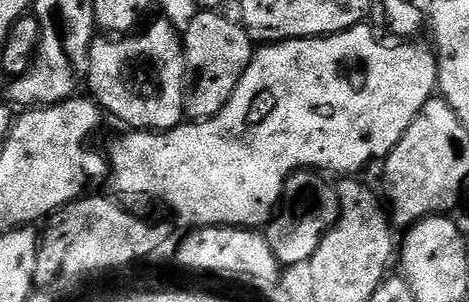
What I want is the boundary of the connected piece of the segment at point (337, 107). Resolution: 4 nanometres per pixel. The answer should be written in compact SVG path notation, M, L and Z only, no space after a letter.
M363 22L350 28L347 32L338 32L335 36L307 36L300 40L284 40L276 44L267 44L255 51L254 59L251 60L246 73L240 78L232 98L216 114L207 120L197 122L183 122L177 128L169 128L166 132L140 132L137 130L127 131L127 136L122 136L108 151L108 180L114 183L118 192L126 196L151 196L159 200L166 208L171 208L184 223L189 226L200 228L212 228L225 226L227 228L248 228L251 230L261 229L269 224L270 217L274 215L278 200L282 196L282 188L286 179L299 170L321 170L326 172L346 172L342 174L358 174L369 160L385 161L390 155L400 138L412 126L416 114L428 102L438 87L438 57L429 47L422 44L414 45L414 42L394 42L381 44L374 37L375 29L369 23Z

